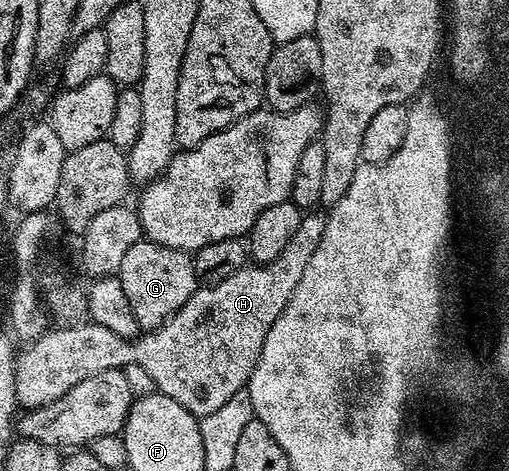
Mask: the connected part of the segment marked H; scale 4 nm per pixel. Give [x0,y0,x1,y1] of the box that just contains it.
[16,213,327,418]

